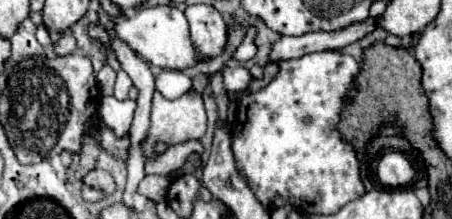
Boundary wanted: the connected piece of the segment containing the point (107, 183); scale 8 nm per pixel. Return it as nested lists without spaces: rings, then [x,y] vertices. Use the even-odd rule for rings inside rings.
[[[94,168],[92,172],[88,172],[88,174],[84,176],[84,184],[90,186],[90,188],[98,188],[98,190],[102,190],[102,192],[106,192],[106,194],[112,194],[114,188],[116,188],[110,172],[98,170],[98,168]]]

